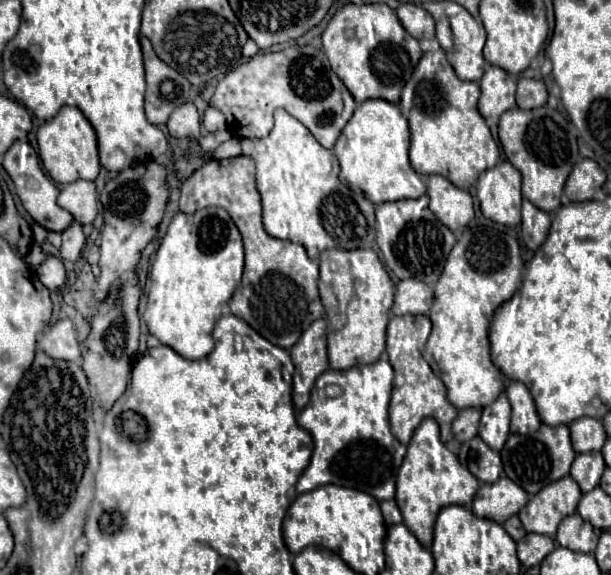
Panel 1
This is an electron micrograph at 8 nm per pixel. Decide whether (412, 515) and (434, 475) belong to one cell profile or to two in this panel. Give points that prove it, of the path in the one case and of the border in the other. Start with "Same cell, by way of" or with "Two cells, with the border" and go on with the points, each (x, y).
Same cell, by way of (420, 512), (411, 489)

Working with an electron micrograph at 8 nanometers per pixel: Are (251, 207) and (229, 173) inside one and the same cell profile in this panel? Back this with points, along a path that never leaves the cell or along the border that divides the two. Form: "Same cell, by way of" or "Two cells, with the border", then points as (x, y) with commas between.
Same cell, by way of (239, 188)

